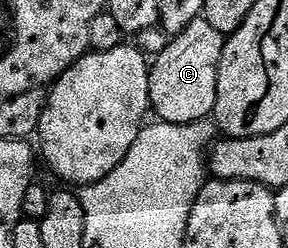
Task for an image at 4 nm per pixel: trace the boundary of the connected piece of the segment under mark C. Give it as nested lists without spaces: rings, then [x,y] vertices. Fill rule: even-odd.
[[[202,17],[189,29],[170,40],[171,44],[150,64],[150,110],[165,123],[202,123],[215,110],[219,62],[223,56],[225,37]]]

